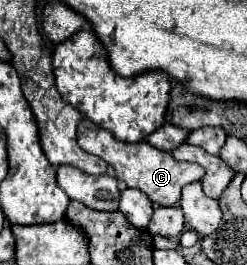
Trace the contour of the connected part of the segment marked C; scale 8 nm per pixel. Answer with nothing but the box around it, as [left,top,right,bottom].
[78,119,204,207]

